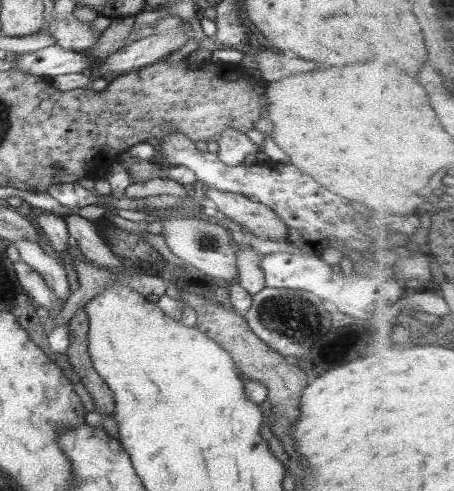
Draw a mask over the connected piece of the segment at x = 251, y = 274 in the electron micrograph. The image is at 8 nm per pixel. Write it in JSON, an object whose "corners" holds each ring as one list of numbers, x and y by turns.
{"corners":[[239,246,236,250,236,267,239,273,238,285,249,295,259,294,265,290,263,274,259,267,257,251,250,246]]}

